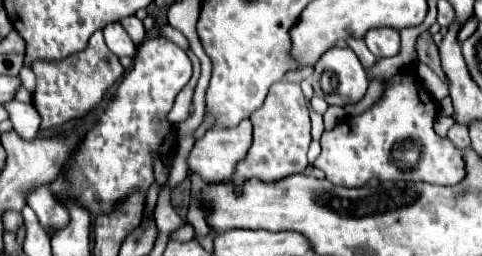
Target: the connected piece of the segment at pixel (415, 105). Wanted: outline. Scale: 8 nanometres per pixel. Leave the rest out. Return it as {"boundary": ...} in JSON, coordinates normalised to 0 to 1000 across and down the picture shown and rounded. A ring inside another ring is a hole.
{"boundary":[[[830,277],[801,324],[793,379],[768,426],[714,465],[693,504],[668,520],[668,598],[647,645],[668,660],[680,707],[710,730],[751,730],[772,691],[784,707],[851,699],[900,723],[946,723],[967,691],[959,590],[950,590],[934,543],[921,543],[900,512],[900,465],[905,395],[871,340],[863,277]],[[846,543],[871,559],[871,621],[859,652],[830,660],[813,613],[813,574]]]}

